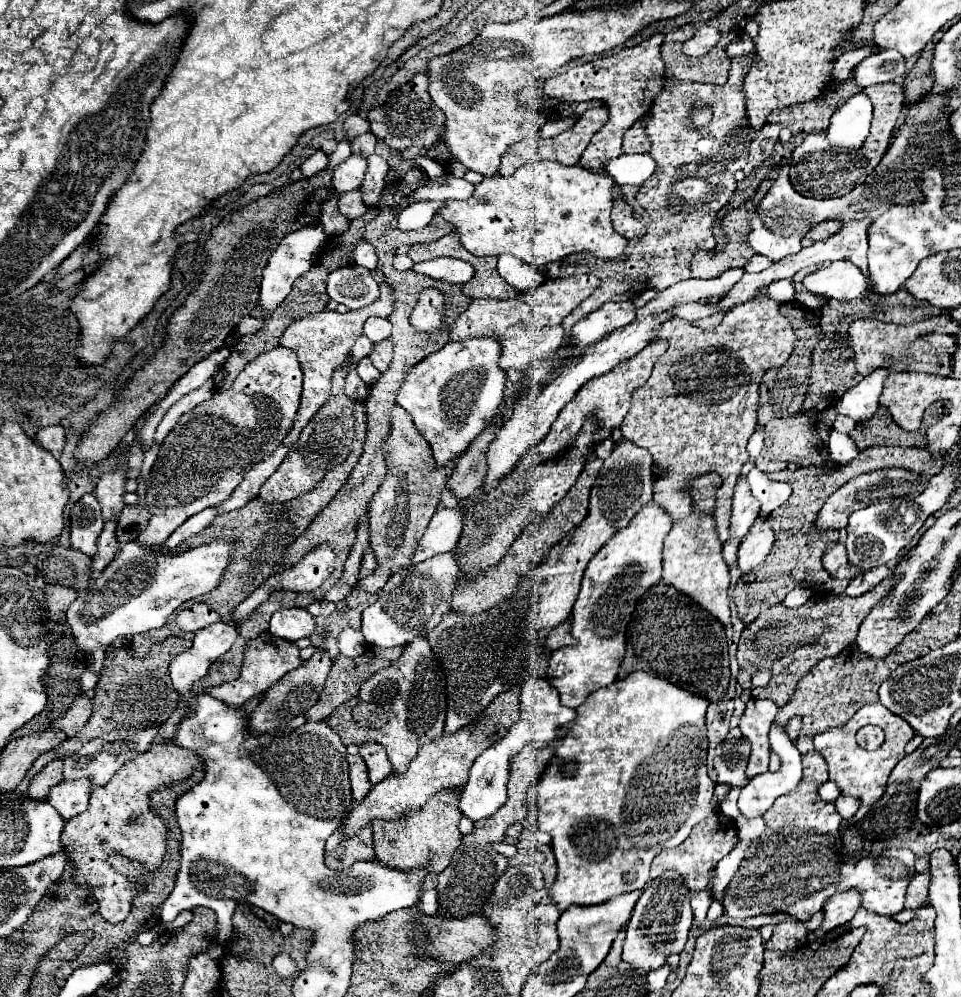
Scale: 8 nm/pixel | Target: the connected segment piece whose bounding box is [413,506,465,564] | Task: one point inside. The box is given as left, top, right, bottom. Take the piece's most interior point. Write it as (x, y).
(442, 534)

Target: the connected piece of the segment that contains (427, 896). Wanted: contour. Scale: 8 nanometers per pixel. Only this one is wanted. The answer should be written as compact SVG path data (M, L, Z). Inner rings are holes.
M429 888L429 890L423 894L423 898L421 898L421 912L423 912L425 916L431 916L431 914L437 912L437 908L439 908L437 888Z

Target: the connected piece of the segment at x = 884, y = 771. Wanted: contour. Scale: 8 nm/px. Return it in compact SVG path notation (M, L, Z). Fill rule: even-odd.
M865 704L861 710L855 712L855 716L849 722L845 722L845 726L835 726L817 734L815 748L827 760L829 780L837 782L843 794L857 794L857 798L861 798L861 804L867 806L867 804L875 804L883 796L889 774L897 766L897 762L905 756L905 744L913 736L915 736L913 728L903 718L889 712L883 704ZM867 724L875 724L885 732L885 742L873 752L863 750L855 740L857 730Z

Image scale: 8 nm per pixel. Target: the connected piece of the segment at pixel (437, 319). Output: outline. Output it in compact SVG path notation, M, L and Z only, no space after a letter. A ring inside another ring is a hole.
M435 288L423 290L419 302L411 312L411 324L421 332L435 332L443 328L443 294Z

